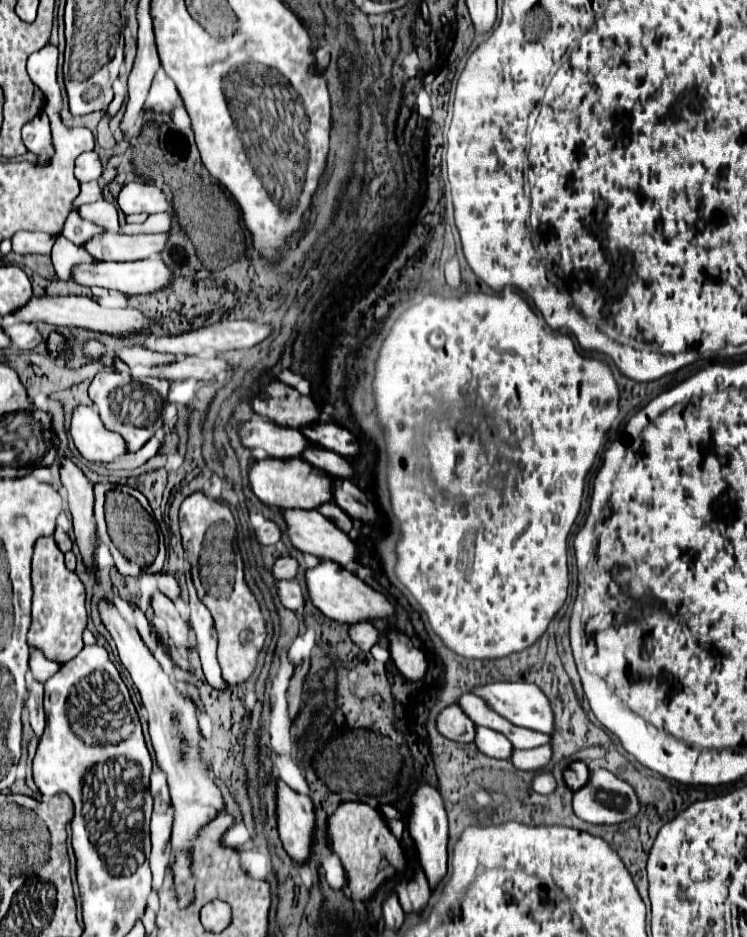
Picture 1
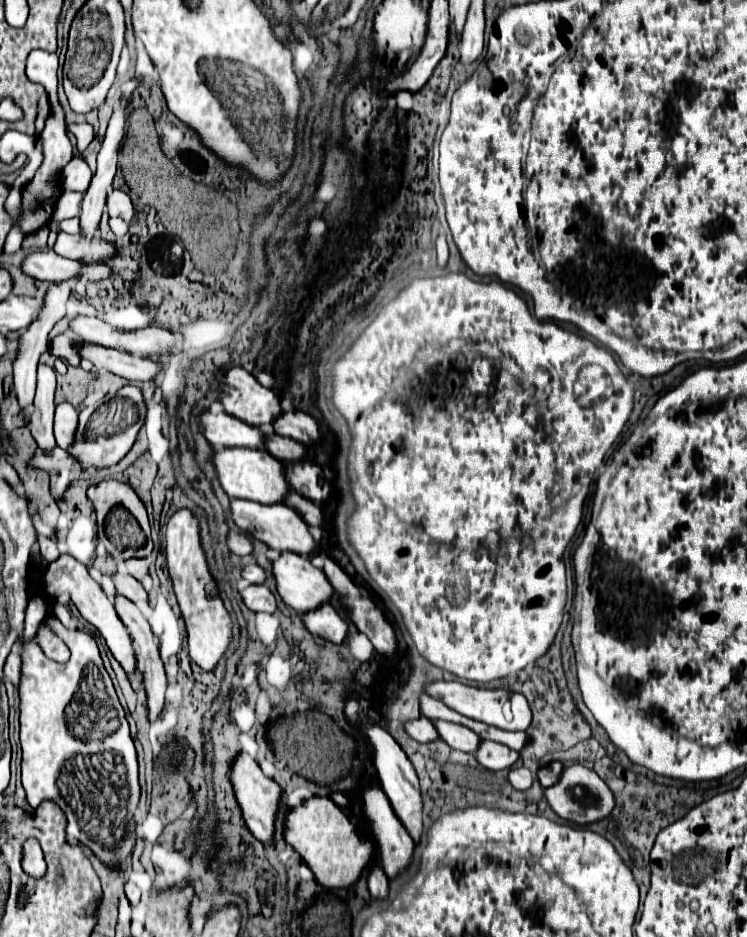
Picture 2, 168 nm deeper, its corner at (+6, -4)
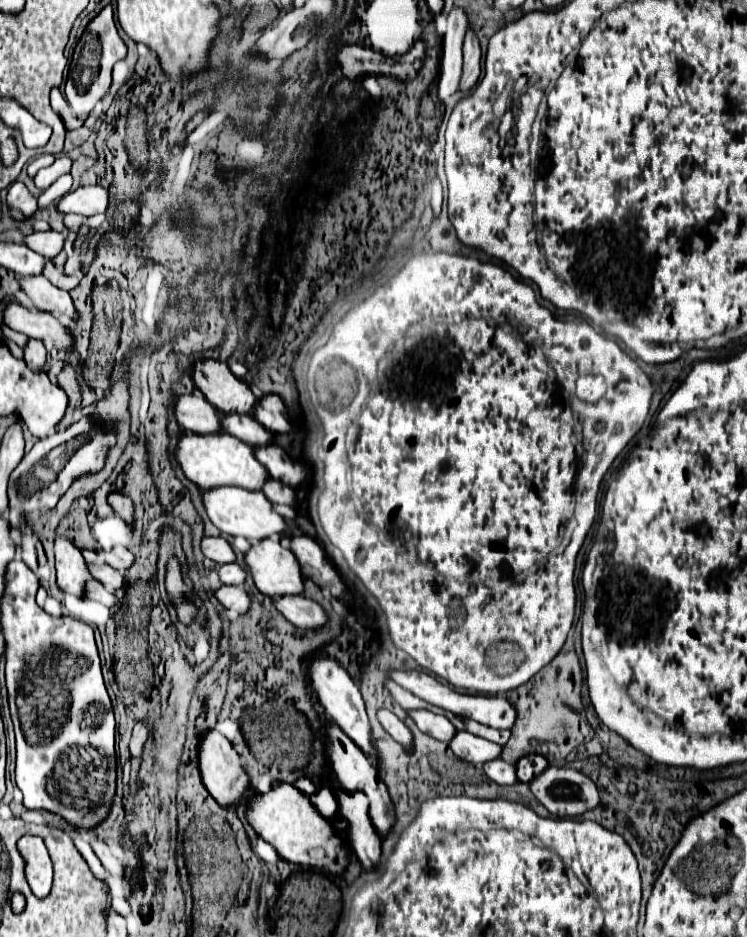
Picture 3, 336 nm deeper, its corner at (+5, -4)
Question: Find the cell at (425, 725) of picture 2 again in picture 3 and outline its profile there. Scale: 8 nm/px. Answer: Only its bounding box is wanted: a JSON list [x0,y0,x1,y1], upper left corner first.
[377,709,413,747]

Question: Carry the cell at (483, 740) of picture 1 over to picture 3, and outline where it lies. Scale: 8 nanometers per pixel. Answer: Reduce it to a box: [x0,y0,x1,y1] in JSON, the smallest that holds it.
[407,709,455,743]

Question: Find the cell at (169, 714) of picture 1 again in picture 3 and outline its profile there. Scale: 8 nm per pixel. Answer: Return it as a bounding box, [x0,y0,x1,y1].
[53,535,91,597]

